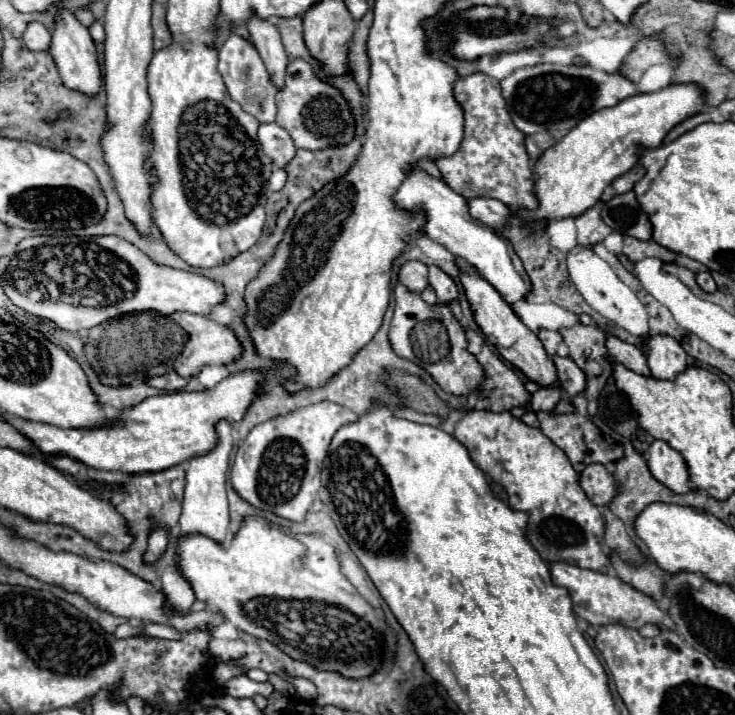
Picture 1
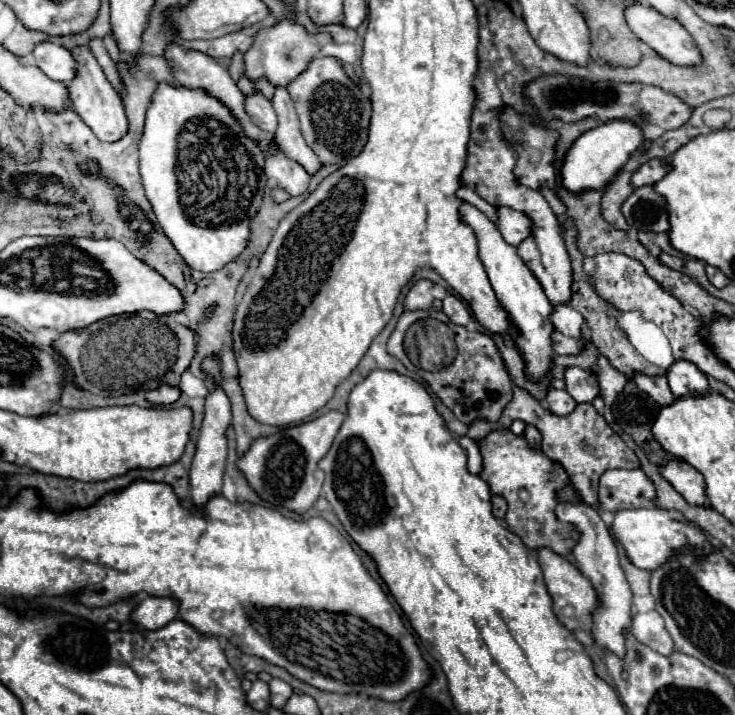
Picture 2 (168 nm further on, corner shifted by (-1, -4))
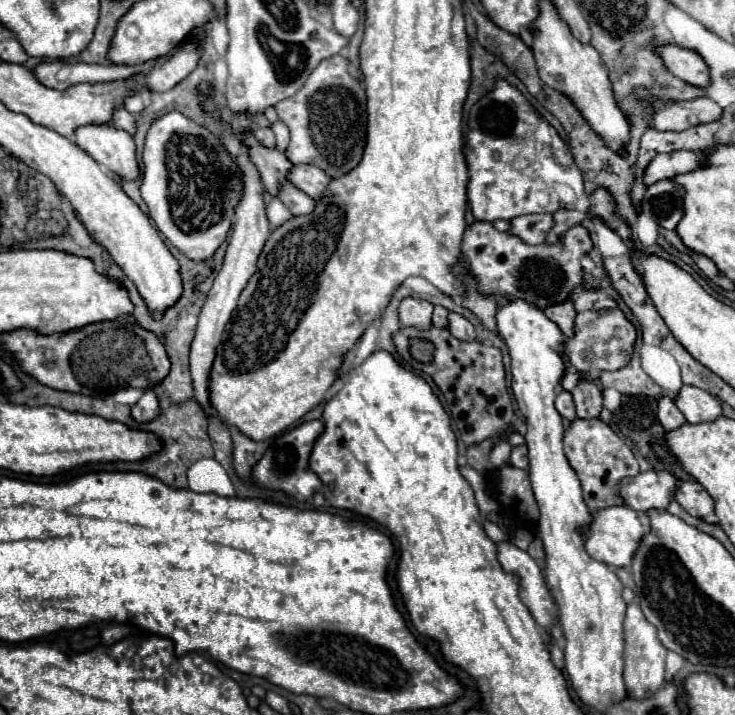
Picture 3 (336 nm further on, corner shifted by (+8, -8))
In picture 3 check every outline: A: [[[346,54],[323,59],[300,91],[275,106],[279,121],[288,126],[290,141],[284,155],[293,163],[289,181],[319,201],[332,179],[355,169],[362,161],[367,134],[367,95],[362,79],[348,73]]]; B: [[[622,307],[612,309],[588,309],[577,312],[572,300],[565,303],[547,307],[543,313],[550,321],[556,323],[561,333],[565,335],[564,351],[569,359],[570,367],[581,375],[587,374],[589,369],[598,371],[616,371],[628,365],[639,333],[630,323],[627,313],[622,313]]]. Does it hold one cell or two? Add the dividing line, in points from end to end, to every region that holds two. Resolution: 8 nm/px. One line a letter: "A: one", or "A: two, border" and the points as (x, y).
A: two, border (293, 166), (304, 163), (313, 164), (321, 168), (332, 178)
B: two, border (577, 312), (574, 317), (573, 334), (565, 338)

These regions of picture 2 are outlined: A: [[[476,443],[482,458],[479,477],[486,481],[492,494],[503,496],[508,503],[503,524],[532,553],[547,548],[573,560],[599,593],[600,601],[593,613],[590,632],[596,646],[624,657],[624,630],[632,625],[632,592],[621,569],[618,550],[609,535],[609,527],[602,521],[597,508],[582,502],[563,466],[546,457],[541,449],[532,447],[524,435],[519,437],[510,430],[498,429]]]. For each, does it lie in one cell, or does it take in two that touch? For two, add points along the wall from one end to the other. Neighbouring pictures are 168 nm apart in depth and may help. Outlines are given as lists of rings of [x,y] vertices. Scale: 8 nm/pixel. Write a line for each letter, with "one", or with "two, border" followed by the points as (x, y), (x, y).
A: two, border (580, 501), (562, 501), (554, 509), (554, 515), (570, 523), (578, 534), (571, 557)

